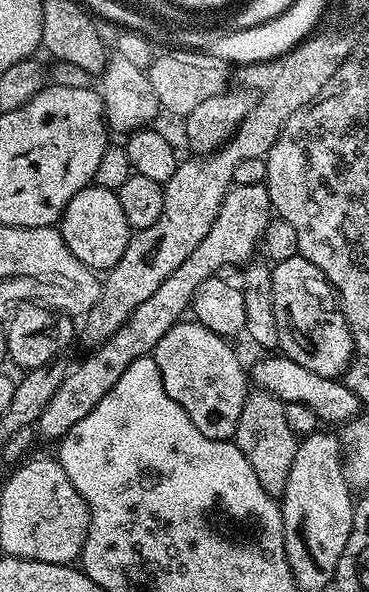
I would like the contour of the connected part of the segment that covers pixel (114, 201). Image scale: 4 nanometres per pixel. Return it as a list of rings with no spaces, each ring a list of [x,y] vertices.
[[[93,184],[85,186],[76,192],[76,196],[72,196],[72,200],[68,200],[60,219],[60,229],[64,244],[68,244],[72,256],[95,272],[105,272],[114,267],[116,260],[124,256],[124,248],[128,248],[132,233],[128,219],[120,209],[117,193]]]

